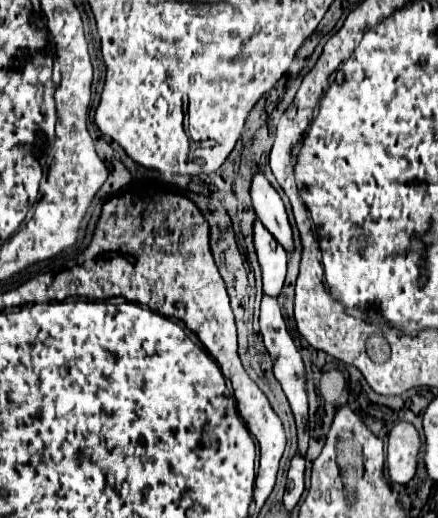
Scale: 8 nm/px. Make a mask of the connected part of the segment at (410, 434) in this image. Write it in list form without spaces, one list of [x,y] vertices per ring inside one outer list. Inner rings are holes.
[[[399,422],[388,434],[386,468],[393,482],[407,484],[417,472],[421,436],[409,422]]]

